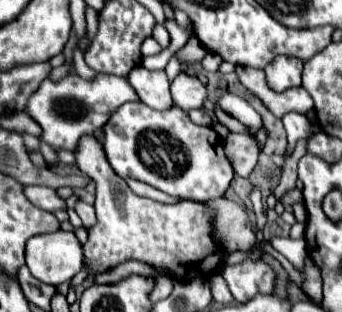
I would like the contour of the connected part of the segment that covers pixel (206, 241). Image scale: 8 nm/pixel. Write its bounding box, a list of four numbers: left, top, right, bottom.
[76,135,226,281]

